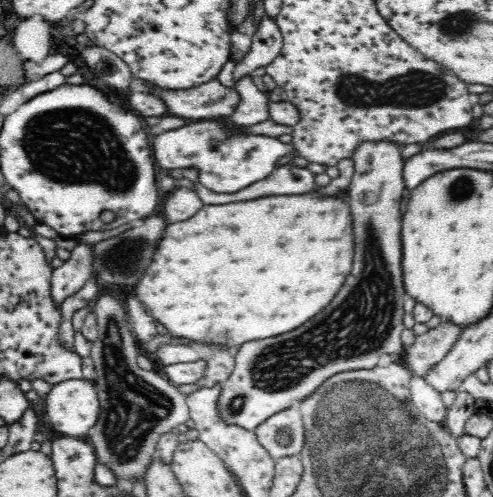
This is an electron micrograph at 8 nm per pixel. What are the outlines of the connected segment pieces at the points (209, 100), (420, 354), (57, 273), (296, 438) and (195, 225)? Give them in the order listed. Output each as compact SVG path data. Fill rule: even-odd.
M216 78L190 89L163 89L148 81L143 81L142 86L144 93L158 97L166 104L168 116L192 120L197 126L206 119L230 117L240 100L235 89L226 89Z
M442 320L437 327L417 335L415 342L406 347L405 355L402 356L404 366L413 375L423 377L432 366L441 362L448 350L452 350L466 328L466 325Z
M76 245L70 258L52 270L50 298L55 308L60 308L68 296L80 292L91 278L91 246Z
M297 406L270 416L254 431L258 435L258 442L262 443L275 460L300 455L306 444L303 416Z
M306 192L306 194L288 194L288 196L262 196L248 202L232 202L232 204L216 204L216 206L204 206L196 216L190 220L178 222L168 226L166 236L154 256L154 264L150 264L148 272L142 276L142 282L138 286L136 297L148 304L150 312L154 312L156 318L160 318L166 328L176 334L190 340L204 340L204 342L220 342L220 344L244 344L250 340L260 340L268 336L280 336L284 332L290 332L304 324L304 320L314 318L318 312L322 312L338 294L338 290L344 286L346 276L352 272L354 264L354 218L350 212L350 204L346 196L342 194L320 194L320 192Z

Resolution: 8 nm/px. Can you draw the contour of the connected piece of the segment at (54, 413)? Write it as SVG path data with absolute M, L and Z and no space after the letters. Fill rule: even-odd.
M85 379L62 381L51 386L52 390L45 396L50 424L57 435L87 438L90 428L100 418L100 399L93 381Z

